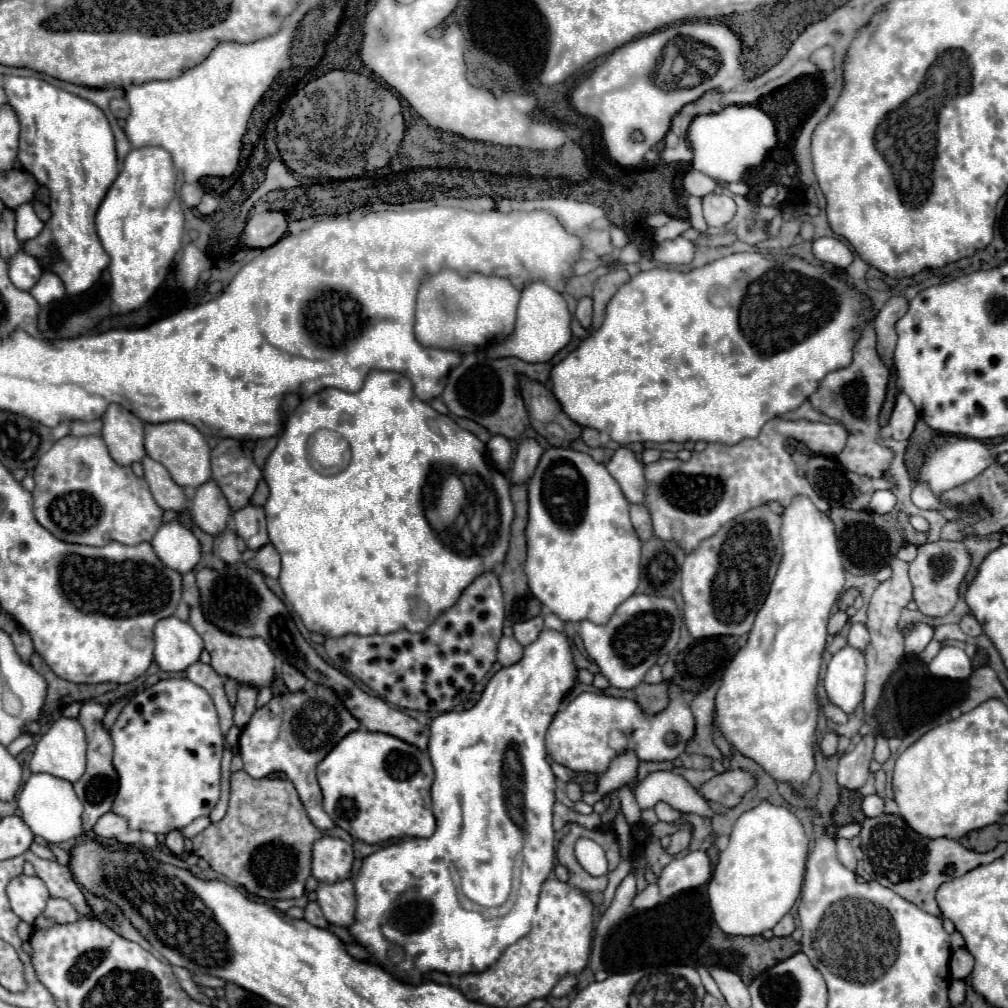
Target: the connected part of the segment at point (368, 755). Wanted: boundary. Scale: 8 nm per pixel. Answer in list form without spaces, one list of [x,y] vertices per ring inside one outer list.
[[[356,729],[348,733],[328,755],[318,763],[318,783],[324,793],[324,811],[330,815],[334,825],[348,831],[352,837],[364,843],[382,843],[398,837],[430,837],[436,821],[432,815],[430,787],[434,781],[434,769],[426,751],[404,743],[386,733],[372,733]]]

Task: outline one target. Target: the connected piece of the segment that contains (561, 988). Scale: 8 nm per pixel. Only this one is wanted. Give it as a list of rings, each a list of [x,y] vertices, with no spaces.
[[[568,975],[568,977],[564,977],[554,989],[552,989],[552,997],[564,997],[564,995],[570,995],[572,991],[574,991],[574,987],[576,987],[576,977],[574,975]]]

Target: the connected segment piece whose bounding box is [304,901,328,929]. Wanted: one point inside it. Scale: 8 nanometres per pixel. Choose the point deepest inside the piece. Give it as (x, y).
(313, 914)

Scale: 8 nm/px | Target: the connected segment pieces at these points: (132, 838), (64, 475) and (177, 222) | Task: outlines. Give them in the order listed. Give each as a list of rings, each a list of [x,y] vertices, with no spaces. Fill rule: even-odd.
[[[116,813],[102,815],[94,825],[94,835],[102,839],[116,839],[118,843],[136,843],[150,851],[156,849],[156,835],[150,831],[132,831],[128,827],[128,821]]]
[[[66,435],[52,445],[48,453],[44,453],[34,469],[36,487],[32,491],[34,497],[34,515],[42,527],[46,527],[54,537],[66,543],[82,543],[102,547],[110,541],[118,541],[124,545],[136,545],[144,541],[152,541],[152,535],[162,525],[164,509],[152,499],[148,491],[148,483],[142,477],[136,477],[130,467],[120,467],[104,447],[104,441],[98,435],[74,437]]]
[[[140,147],[128,153],[120,175],[96,213],[96,233],[110,255],[112,301],[120,313],[140,309],[164,281],[184,233],[184,213],[176,195],[176,171],[168,151]]]

